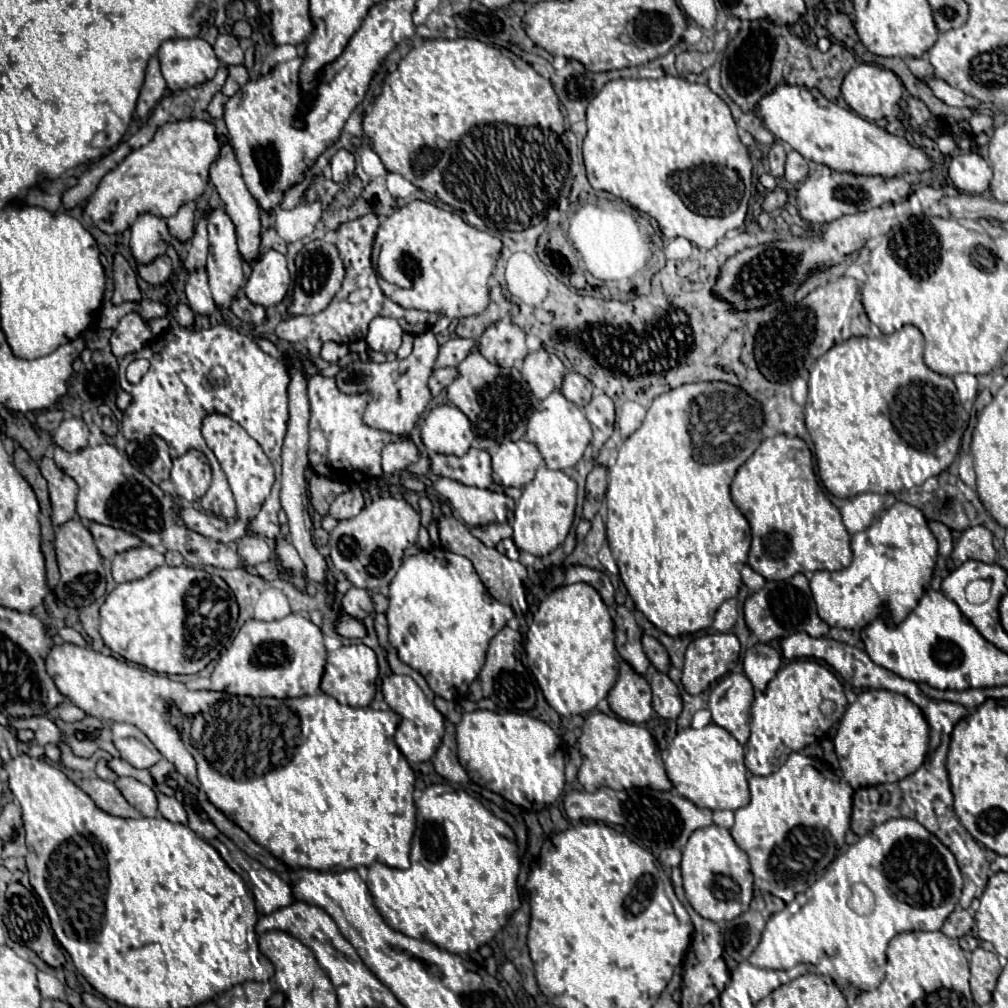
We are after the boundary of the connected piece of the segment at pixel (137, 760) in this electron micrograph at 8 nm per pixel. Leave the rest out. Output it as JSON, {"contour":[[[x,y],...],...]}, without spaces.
{"contour":[[[113,724],[113,744],[121,752],[121,758],[133,764],[135,768],[151,768],[161,760],[159,750],[151,744],[151,740],[133,724]]]}

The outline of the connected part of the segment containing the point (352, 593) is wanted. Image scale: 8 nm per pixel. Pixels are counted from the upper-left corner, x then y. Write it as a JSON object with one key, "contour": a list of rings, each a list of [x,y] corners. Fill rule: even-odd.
{"contour":[[[351,586],[343,598],[341,598],[341,608],[357,618],[357,620],[363,620],[371,610],[373,610],[373,604],[371,604],[371,592],[365,590],[365,588],[355,588]]]}

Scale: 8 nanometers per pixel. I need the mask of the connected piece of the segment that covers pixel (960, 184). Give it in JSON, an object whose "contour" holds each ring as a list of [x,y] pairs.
{"contour":[[[977,150],[961,152],[953,156],[949,164],[949,178],[959,190],[965,190],[969,194],[981,194],[989,188],[991,166]]]}

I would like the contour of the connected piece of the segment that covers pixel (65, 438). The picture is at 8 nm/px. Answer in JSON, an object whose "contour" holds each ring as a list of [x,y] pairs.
{"contour":[[[71,418],[71,420],[63,420],[59,424],[53,440],[63,450],[77,452],[87,446],[87,438],[89,438],[89,428],[83,422],[83,418]]]}

